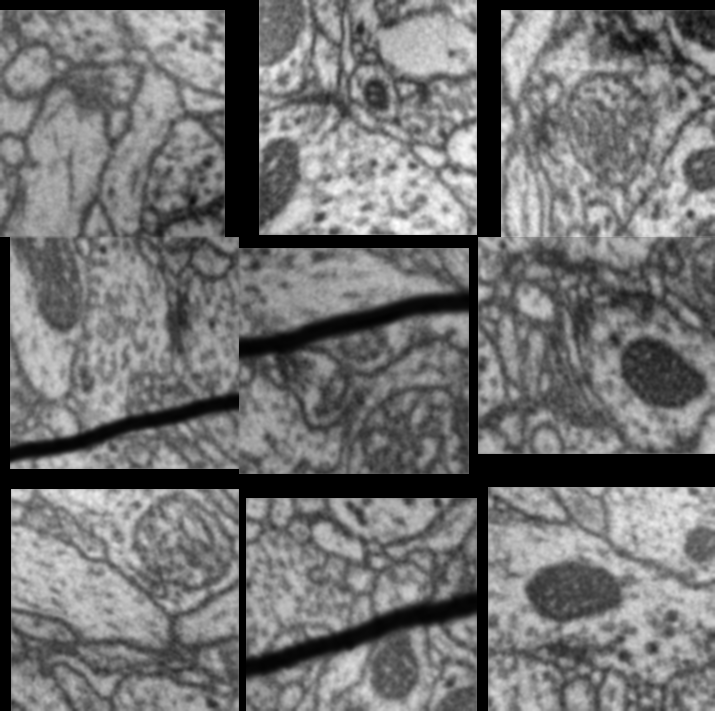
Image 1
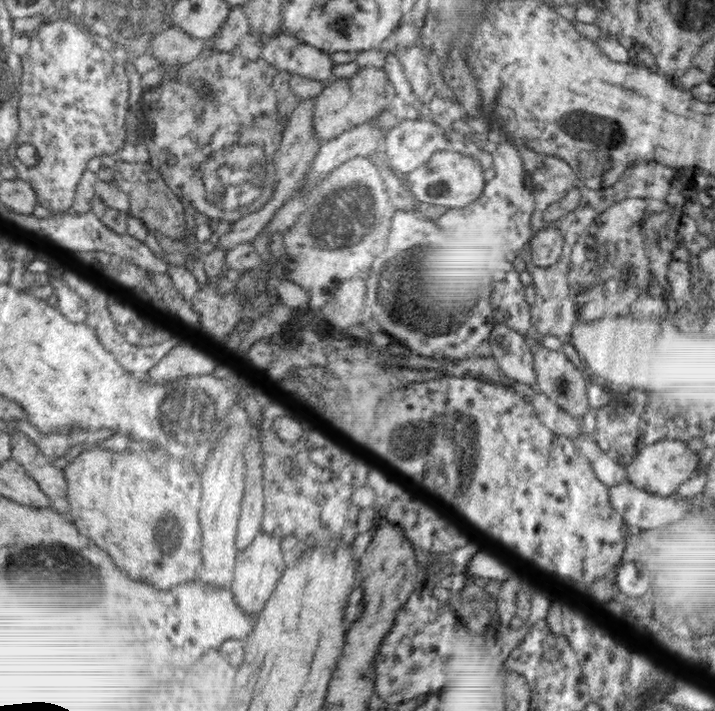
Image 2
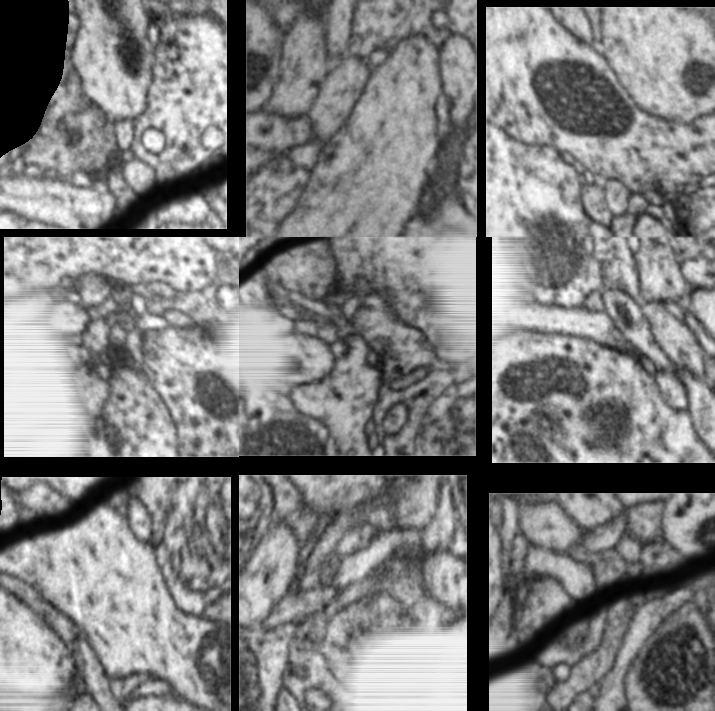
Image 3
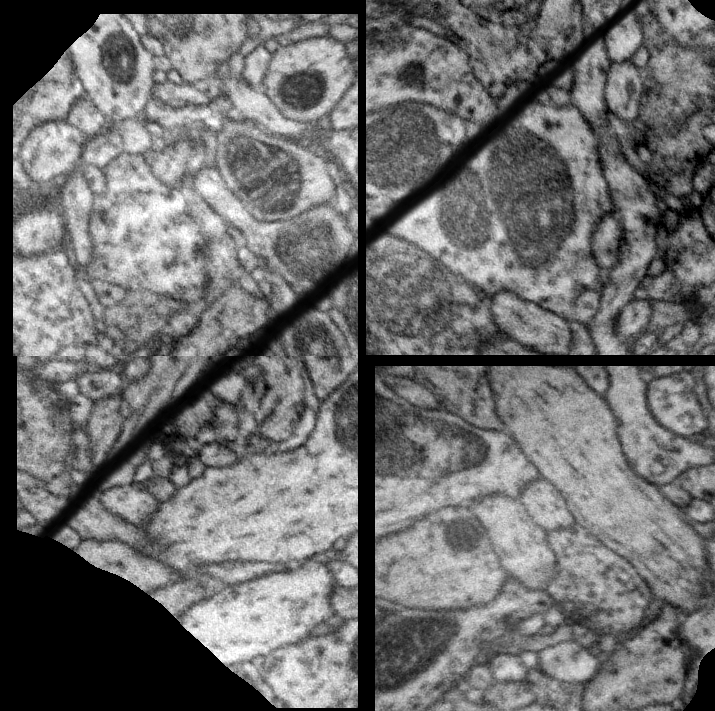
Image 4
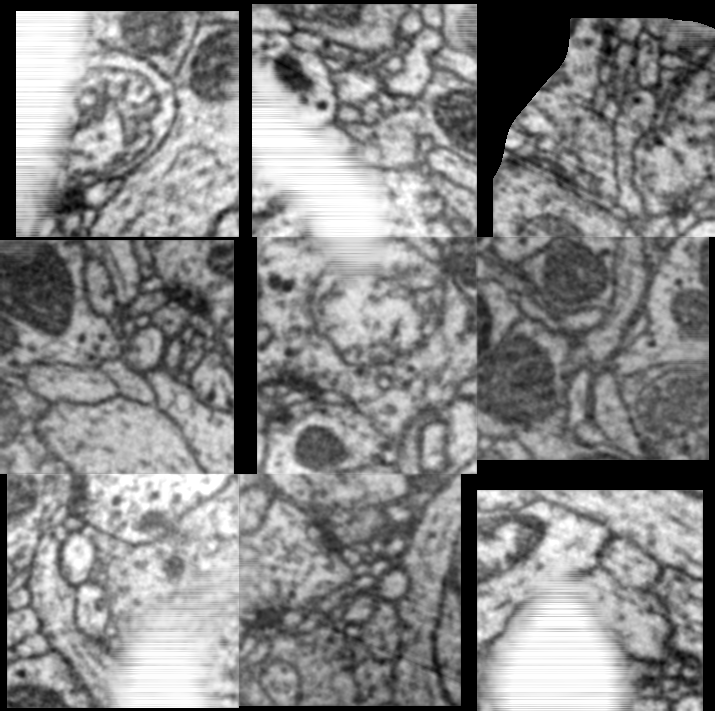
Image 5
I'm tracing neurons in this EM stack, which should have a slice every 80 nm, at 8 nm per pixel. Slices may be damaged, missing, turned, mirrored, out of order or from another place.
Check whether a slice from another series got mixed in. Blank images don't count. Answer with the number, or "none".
none

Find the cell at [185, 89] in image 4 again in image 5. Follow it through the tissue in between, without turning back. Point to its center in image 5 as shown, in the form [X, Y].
[356, 86]

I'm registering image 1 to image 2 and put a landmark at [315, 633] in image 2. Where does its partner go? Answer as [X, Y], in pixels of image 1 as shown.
[88, 129]

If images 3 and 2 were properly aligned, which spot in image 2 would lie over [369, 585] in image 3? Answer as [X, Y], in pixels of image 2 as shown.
[295, 370]

